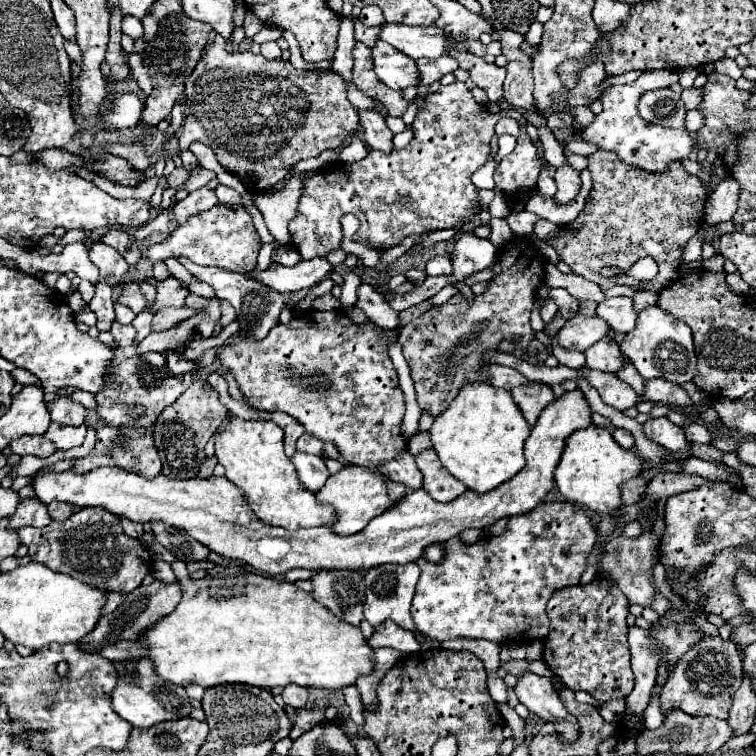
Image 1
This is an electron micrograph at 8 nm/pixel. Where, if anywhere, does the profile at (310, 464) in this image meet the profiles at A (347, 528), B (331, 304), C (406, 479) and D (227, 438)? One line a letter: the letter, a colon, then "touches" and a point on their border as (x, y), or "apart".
A: touches (324, 484)
B: apart
C: apart
D: touches (297, 478)

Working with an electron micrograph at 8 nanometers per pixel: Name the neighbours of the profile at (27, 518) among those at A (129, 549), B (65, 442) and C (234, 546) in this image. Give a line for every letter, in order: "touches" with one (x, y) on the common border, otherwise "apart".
A: touches (35, 526)
B: apart
C: touches (41, 499)

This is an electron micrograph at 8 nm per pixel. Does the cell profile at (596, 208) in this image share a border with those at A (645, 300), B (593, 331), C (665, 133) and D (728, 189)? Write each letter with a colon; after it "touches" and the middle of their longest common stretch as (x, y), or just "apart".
A: touches (648, 291)
B: apart
C: touches (638, 169)
D: touches (704, 208)

